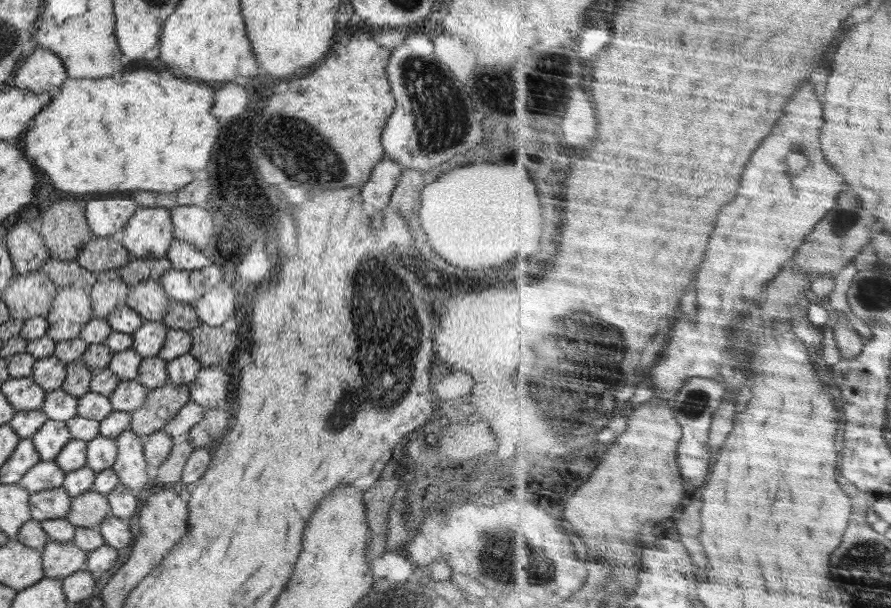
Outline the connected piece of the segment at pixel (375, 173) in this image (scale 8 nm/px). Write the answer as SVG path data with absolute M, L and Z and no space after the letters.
M387 156L374 166L369 180L362 186L363 203L371 211L388 211L392 192L402 176L403 167Z

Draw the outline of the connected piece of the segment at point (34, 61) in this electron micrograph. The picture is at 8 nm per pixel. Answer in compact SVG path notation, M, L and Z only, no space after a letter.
M36 47L16 72L14 86L45 96L57 91L67 78L61 58L50 50Z

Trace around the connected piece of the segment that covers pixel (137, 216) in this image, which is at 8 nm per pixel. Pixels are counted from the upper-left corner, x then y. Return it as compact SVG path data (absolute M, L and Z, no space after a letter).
M157 206L136 209L120 234L121 243L133 258L162 258L172 239L170 210Z

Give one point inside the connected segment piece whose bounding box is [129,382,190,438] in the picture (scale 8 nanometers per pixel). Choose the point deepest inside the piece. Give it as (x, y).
(162, 403)

